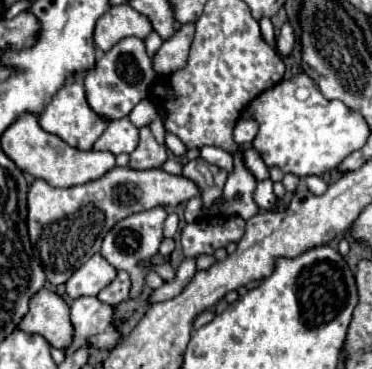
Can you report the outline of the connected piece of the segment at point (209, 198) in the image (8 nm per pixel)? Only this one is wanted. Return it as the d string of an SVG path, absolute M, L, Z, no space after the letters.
M202 158L190 160L184 166L184 172L182 174L198 184L200 196L202 196L202 202L204 202L204 212L208 212L208 208L222 196L220 184L224 188L226 178L228 178L228 172L226 170L222 170L222 168L214 166L214 164L208 164Z

